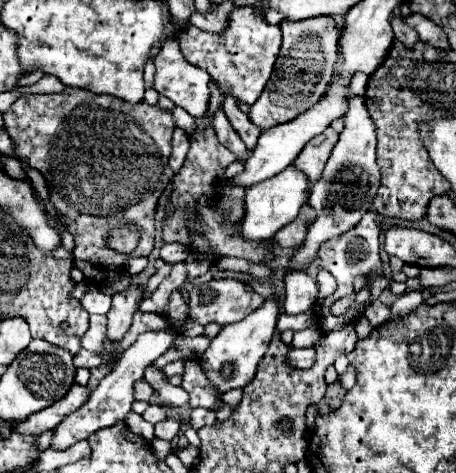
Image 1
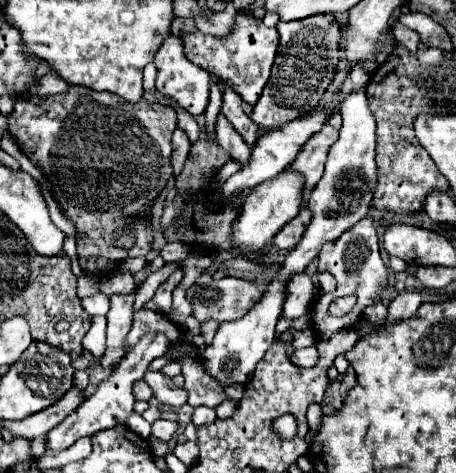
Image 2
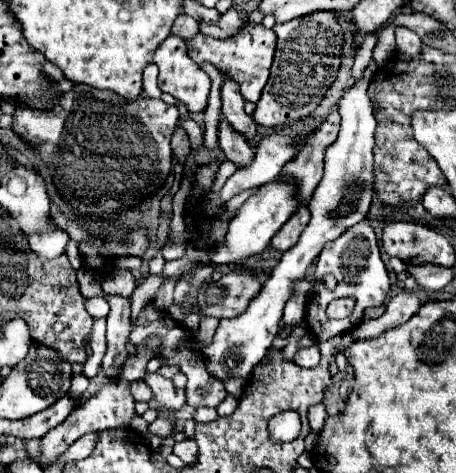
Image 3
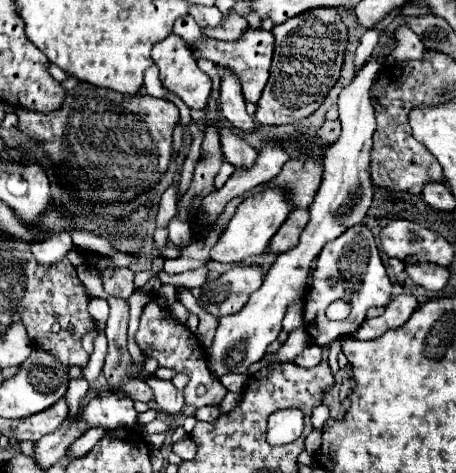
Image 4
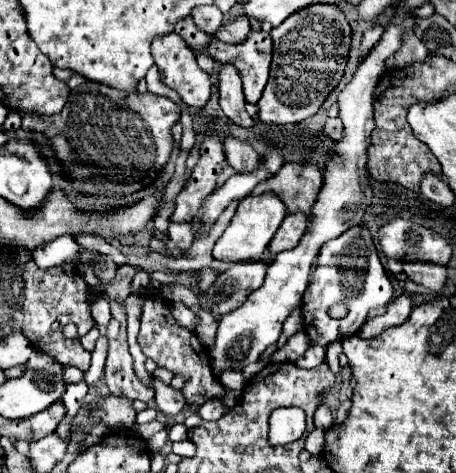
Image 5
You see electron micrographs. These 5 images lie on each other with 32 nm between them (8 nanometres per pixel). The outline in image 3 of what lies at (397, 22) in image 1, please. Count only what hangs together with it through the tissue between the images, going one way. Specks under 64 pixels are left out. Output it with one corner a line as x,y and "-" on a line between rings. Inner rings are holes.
398,26
396,28
396,50
394,50
394,56
396,58
400,58
400,56
416,58
416,56
420,56
420,50
422,50
422,44
420,44
420,38
416,36
416,32
412,32
410,28

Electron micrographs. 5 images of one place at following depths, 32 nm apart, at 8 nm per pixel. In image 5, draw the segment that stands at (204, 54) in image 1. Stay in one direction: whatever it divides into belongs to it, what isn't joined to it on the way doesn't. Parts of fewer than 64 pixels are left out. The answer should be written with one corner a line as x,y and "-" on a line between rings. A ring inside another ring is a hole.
250,32
246,42
242,44
224,44
218,40
212,40
208,50
212,50
212,58
224,62
230,62
238,68
242,84
244,84
244,96
250,104
256,104
262,96
262,90
268,82
268,70
272,60
272,38
266,32

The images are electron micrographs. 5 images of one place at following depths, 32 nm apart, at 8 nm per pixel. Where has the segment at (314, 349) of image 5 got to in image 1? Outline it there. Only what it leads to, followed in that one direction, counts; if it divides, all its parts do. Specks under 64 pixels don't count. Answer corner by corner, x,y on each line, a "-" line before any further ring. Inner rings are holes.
304,348
304,350
292,350
288,352
288,364
300,370
312,368
312,364
316,362
316,350
314,348

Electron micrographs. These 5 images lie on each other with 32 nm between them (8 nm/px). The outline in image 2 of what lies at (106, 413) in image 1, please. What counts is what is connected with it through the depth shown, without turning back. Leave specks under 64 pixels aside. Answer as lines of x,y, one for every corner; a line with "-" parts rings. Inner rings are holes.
160,334
156,336
144,336
144,340
140,340
136,346
132,346
124,360
118,364
118,368
114,370
114,374
104,380
98,390
80,404
80,408
76,408
76,412
72,412
70,416
66,416
56,428
52,428
46,436
46,452
62,452
66,450
68,446
72,446
78,438
82,436
90,436
90,434
96,434
100,430
108,430
108,428
114,428
114,426
120,426
120,424
126,424
128,422
128,416
134,412
134,396
132,396
132,384
136,380
142,380
144,378
144,372
148,368
148,364
154,360
154,358
160,358
168,348
168,340

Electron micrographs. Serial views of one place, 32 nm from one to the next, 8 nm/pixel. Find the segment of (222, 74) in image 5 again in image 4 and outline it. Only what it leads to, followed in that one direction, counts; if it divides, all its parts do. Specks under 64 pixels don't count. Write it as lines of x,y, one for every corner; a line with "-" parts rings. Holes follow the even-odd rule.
224,68
224,74
222,74
222,82
220,82
220,108
224,112
224,116
240,130
254,130
254,118
246,114
246,108
244,108
246,100
242,96
242,86
240,86
240,80
238,76
230,70
230,68

